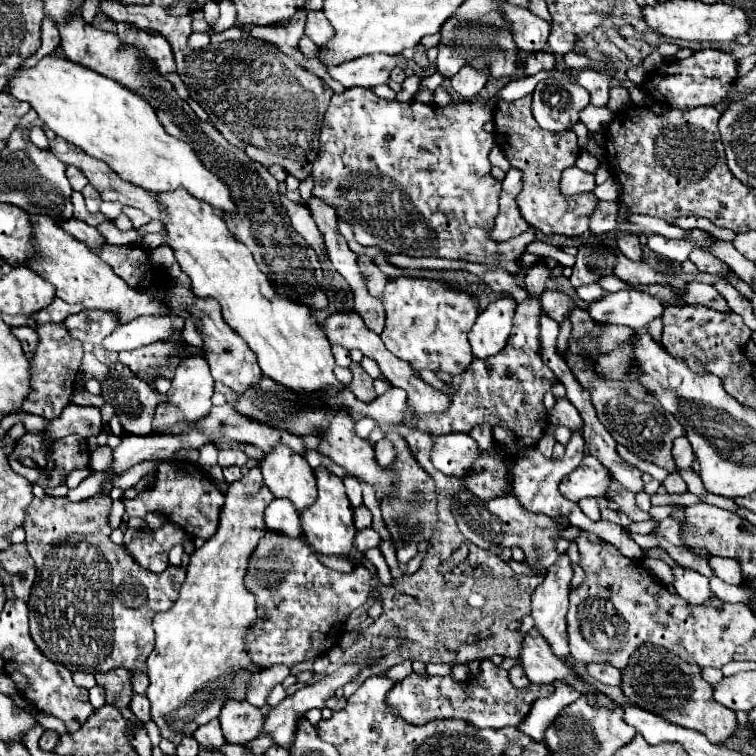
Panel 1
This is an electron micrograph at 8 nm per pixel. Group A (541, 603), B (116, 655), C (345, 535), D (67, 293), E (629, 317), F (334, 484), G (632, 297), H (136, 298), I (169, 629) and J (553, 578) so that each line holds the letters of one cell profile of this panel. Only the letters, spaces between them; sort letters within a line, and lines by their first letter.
A J
B
C F
D H
E G
I

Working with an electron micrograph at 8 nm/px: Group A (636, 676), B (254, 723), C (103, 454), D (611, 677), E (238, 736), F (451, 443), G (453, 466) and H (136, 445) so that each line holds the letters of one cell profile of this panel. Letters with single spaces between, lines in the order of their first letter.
A
B E
C
D
F G
H

